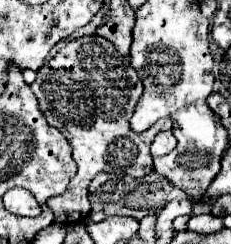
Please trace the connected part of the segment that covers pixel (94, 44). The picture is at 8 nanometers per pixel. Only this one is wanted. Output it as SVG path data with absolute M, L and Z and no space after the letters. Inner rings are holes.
M84 35L68 41L38 69L38 77L30 89L48 123L58 127L72 143L74 161L78 165L78 175L70 181L68 189L48 201L56 223L78 223L90 213L88 185L96 173L106 171L144 177L154 171L150 143L160 131L172 129L172 121L160 119L142 133L130 129L130 117L140 99L142 81L128 63L128 57L120 55L108 39Z

